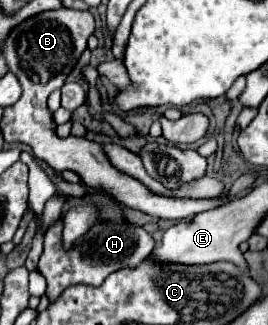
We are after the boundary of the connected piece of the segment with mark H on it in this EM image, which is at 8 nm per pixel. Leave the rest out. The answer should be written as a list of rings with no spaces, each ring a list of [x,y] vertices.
[[[98,221],[90,231],[80,237],[74,247],[66,249],[62,247],[62,227],[52,225],[44,235],[44,251],[38,261],[38,271],[46,279],[46,297],[50,303],[54,303],[62,291],[70,285],[90,285],[100,287],[102,281],[106,281],[108,275],[120,269],[134,269],[142,263],[142,259],[148,259],[148,255],[154,249],[154,239],[150,233],[146,233],[136,223],[116,223],[116,221]]]

